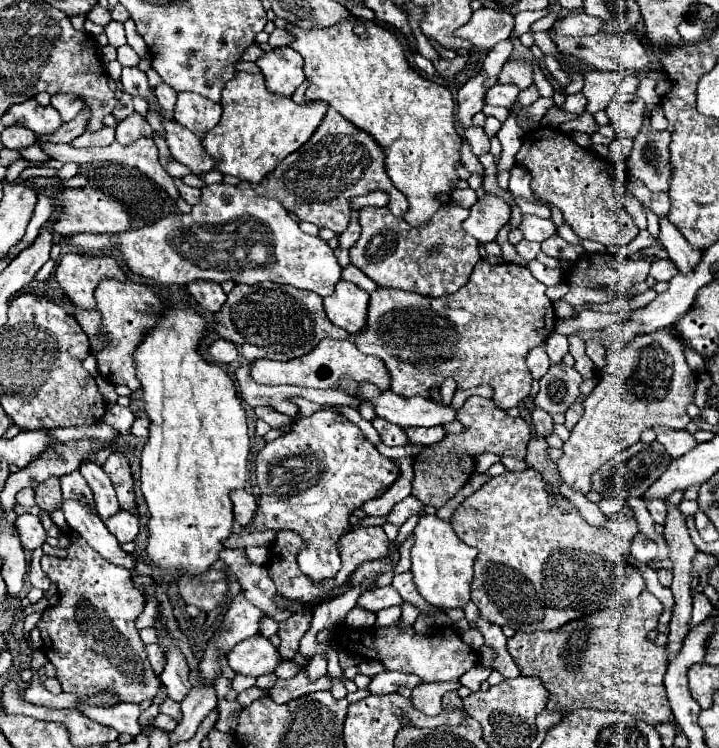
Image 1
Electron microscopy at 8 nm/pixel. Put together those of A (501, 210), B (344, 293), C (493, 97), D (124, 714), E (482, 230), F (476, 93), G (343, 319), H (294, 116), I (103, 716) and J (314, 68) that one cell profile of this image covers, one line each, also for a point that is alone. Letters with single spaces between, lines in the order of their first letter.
A E
B G
C
D I
F
H
J

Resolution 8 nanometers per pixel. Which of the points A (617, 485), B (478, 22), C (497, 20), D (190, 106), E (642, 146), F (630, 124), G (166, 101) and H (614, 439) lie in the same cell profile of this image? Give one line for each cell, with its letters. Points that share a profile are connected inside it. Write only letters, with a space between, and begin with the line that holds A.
A
B C
D
E
F
G
H

